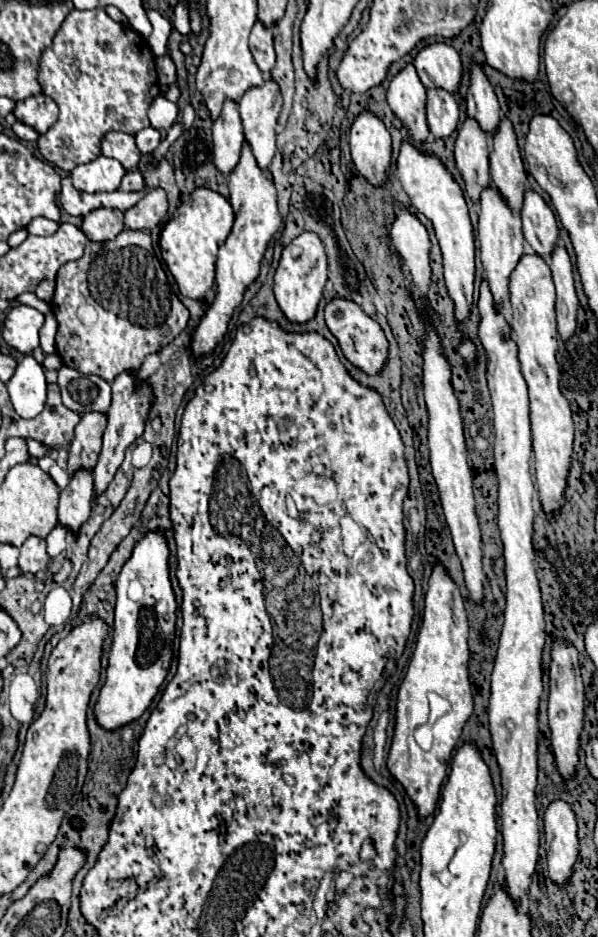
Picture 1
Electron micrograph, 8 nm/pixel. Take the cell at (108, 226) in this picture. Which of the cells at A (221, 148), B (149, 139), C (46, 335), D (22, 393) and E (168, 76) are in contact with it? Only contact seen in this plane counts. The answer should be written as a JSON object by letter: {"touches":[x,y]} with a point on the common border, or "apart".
{"A":"apart","B":"apart","C":"apart","D":"apart","E":"apart"}

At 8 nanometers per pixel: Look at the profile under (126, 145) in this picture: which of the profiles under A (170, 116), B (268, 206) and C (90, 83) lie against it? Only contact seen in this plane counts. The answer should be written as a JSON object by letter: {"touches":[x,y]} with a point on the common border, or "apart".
{"A":"apart","B":"apart","C":{"touches":[112,130]}}

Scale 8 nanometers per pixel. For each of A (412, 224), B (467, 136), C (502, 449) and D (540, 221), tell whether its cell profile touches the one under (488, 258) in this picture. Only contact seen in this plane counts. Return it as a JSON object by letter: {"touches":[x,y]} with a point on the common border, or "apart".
{"A":"apart","B":{"touches":[480,192]},"C":{"touches":[492,294]},"D":{"touches":[521,226]}}

